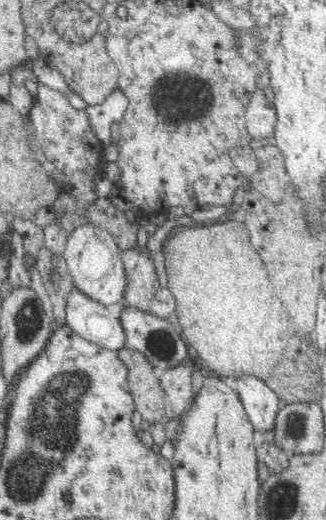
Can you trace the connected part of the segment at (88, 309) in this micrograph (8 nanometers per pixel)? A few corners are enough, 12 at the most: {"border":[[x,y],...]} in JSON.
{"border":[[74,287],[66,325],[112,352],[126,346],[120,304],[105,306]]}

